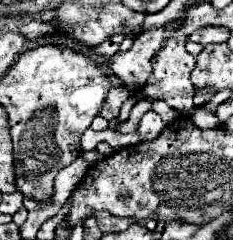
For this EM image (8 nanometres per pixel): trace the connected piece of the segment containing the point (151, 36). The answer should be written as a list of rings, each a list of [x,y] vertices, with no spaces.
[[[162,27],[150,29],[142,35],[138,35],[134,39],[134,45],[128,51],[118,51],[110,59],[110,63],[108,63],[110,73],[116,75],[126,89],[138,91],[140,87],[144,87],[146,79],[152,73],[150,61],[152,61],[154,53],[162,47],[164,37],[166,37],[166,31]]]

